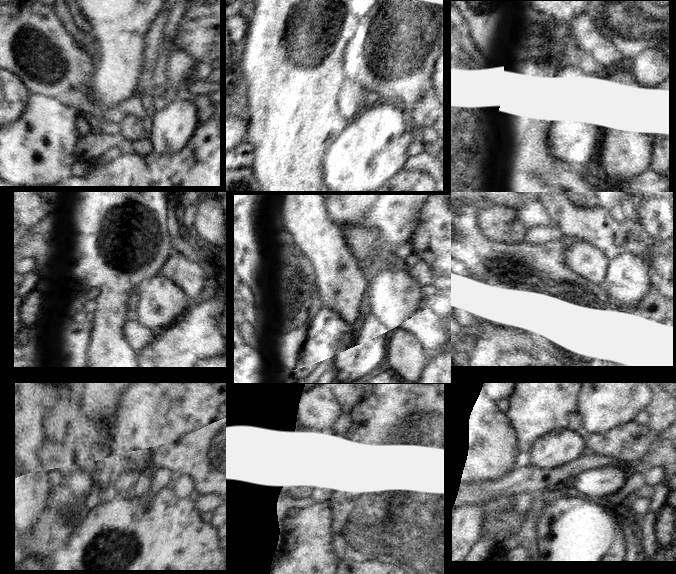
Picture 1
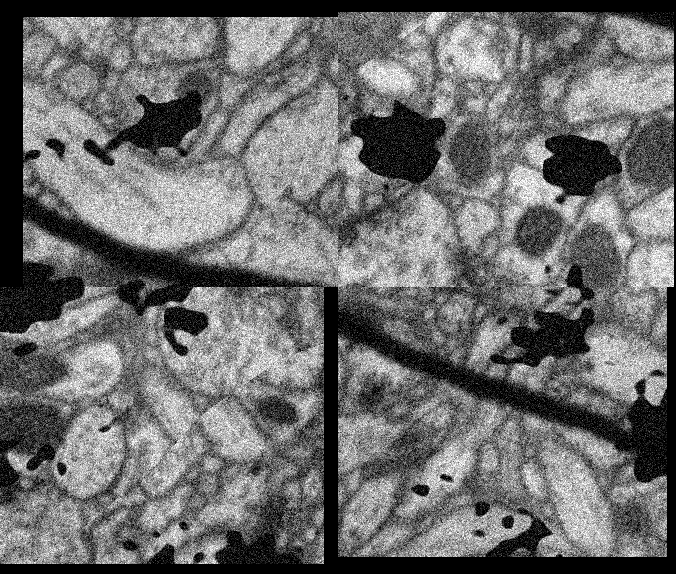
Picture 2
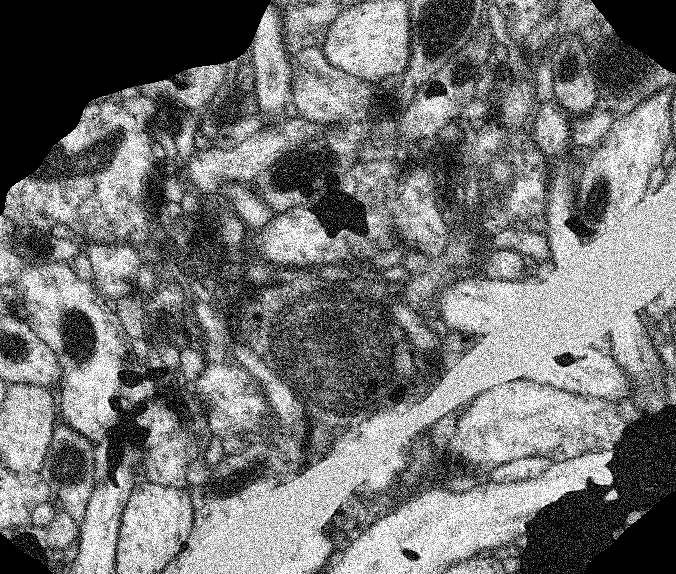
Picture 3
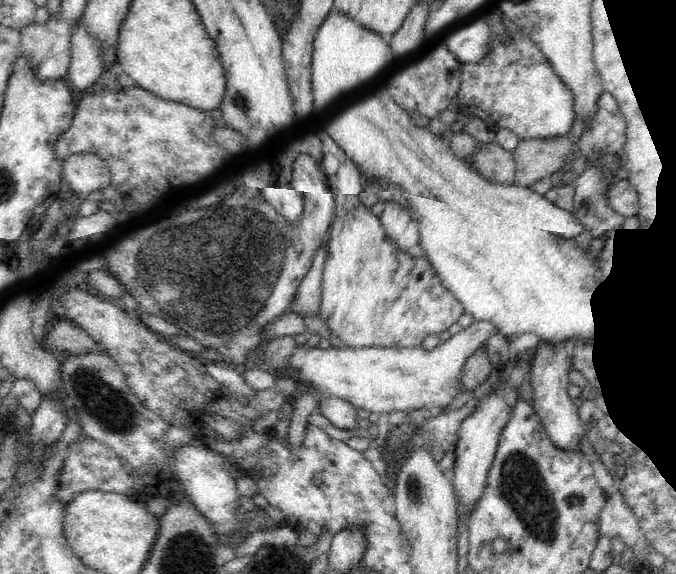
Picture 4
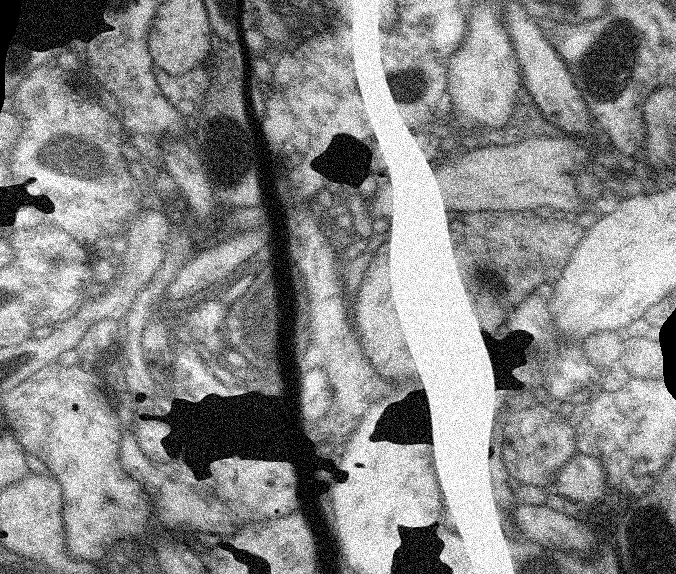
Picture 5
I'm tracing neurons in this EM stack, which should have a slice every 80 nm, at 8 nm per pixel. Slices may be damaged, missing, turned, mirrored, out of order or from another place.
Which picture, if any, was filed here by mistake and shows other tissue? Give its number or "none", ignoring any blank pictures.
1

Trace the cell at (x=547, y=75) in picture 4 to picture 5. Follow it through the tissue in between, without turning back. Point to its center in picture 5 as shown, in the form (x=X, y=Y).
(x=636, y=429)

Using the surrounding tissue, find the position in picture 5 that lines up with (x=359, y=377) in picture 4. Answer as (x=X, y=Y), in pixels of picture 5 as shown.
(x=456, y=186)

